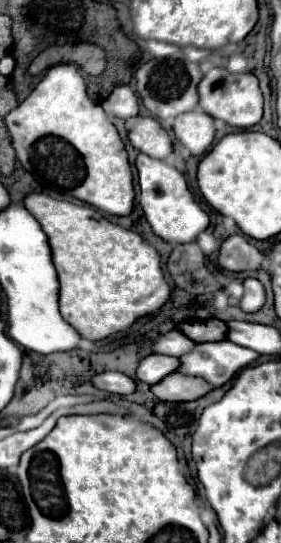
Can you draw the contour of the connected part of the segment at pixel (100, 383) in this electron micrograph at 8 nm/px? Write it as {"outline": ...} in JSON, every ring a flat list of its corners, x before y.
{"outline":[[106,371,100,375,94,375,92,383,98,389,110,391,110,393,118,393,118,395,128,395,136,391,136,381,124,373,116,373,116,371]]}

